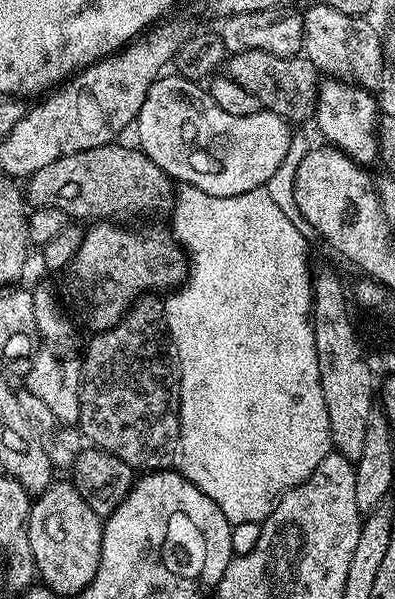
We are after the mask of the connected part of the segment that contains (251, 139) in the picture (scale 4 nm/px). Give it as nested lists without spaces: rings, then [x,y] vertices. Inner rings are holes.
[[[180,75],[169,76],[162,76],[151,86],[137,116],[136,144],[141,152],[146,153],[174,182],[190,185],[207,195],[234,197],[268,186],[268,181],[280,171],[281,164],[289,157],[289,148],[293,145],[290,122],[271,111],[253,113],[249,117],[230,115],[219,107],[219,103],[215,103],[208,88]]]

